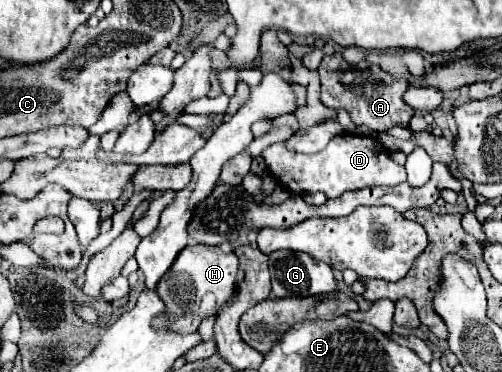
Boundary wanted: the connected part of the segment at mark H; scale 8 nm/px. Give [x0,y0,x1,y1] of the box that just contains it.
[157,246,237,334]

